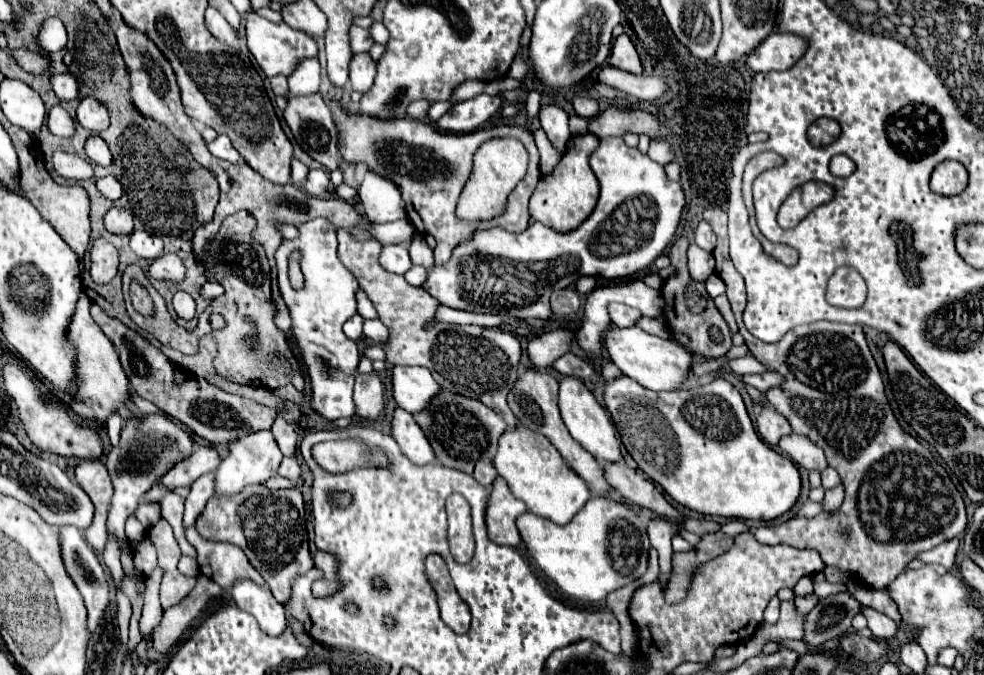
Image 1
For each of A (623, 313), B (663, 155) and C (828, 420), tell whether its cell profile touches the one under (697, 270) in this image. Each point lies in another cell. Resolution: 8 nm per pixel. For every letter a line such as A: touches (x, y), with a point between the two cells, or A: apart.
A: apart
B: apart
C: touches (714, 261)

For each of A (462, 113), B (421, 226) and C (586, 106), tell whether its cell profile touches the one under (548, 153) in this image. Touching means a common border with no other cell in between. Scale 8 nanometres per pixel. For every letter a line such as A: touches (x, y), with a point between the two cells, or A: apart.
A: apart
B: touches (538, 154)
C: apart

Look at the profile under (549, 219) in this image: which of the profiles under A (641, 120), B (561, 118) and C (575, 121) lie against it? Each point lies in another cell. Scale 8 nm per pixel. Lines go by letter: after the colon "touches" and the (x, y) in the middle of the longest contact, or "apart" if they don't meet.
A: touches (594, 134)
B: touches (566, 144)
C: touches (580, 134)

